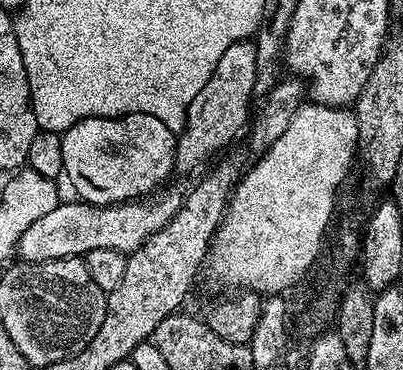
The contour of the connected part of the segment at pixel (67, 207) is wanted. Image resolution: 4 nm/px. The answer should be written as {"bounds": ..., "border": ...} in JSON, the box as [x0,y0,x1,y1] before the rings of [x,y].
{"bounds":[17,190,182,262],"border":[[[169,190],[153,203],[147,202],[149,200],[132,200],[120,205],[92,206],[80,200],[58,201],[55,212],[39,216],[39,220],[35,220],[35,224],[23,232],[17,245],[17,254],[22,262],[48,262],[51,258],[84,256],[108,244],[115,252],[128,256],[177,215],[182,197],[182,191]]]}

